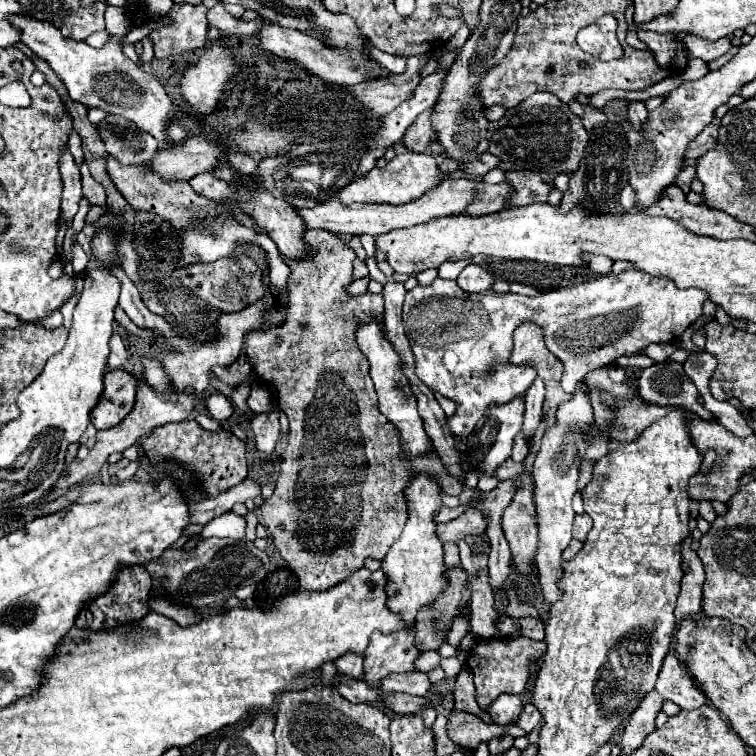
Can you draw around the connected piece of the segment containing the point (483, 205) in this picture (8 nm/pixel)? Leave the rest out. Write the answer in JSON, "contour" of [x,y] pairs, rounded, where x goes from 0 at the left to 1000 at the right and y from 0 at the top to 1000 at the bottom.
{"contour":[[[663,241],[663,243],[642,243],[631,249],[634,259],[631,265],[610,283],[620,286],[639,286],[639,283],[655,283],[665,275],[671,275],[671,259],[676,257],[676,243]]]}

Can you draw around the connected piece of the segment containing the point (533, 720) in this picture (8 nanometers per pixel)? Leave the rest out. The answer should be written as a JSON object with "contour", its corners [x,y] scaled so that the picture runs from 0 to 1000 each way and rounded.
{"contour":[[[694,931],[687,952],[684,952],[684,960],[689,960],[697,971],[710,960],[710,955],[716,952],[716,942],[705,934],[705,931]]]}

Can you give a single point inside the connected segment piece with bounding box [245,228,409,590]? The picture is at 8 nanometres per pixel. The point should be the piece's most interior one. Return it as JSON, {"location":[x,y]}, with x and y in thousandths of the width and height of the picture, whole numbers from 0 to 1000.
{"location":[447,659]}

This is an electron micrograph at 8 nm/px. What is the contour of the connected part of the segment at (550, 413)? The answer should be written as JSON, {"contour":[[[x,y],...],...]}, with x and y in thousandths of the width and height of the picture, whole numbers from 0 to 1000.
{"contour":[[[692,426],[679,442],[679,468],[676,468],[679,481],[702,481],[713,500],[718,500],[724,511],[724,524],[721,524],[721,558],[729,563],[734,558],[734,542],[737,534],[745,529],[753,529],[755,521],[747,521],[742,516],[742,492],[745,481],[724,463],[718,455],[718,434],[713,429]]]}

